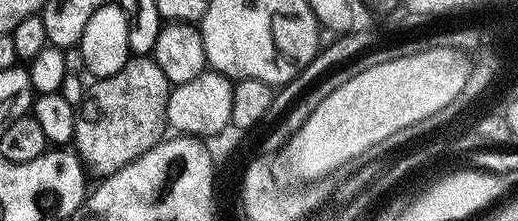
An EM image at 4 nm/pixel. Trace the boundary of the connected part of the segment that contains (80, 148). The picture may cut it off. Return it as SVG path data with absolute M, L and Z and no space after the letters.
M151 55L132 56L117 75L90 83L83 102L77 105L73 149L79 154L84 170L102 179L121 171L121 167L133 163L164 140L163 132L169 129L167 108L173 86Z

